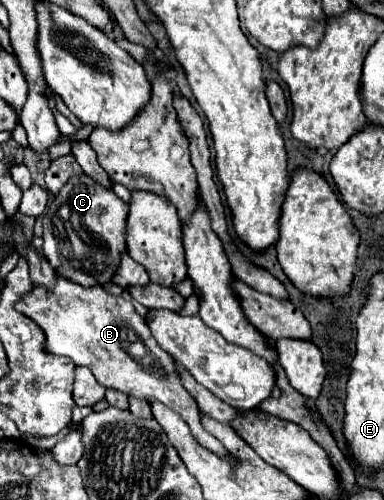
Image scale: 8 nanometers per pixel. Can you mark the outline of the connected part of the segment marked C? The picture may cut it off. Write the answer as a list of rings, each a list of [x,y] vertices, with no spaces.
[[[73,175],[65,187],[53,197],[49,207],[43,213],[43,255],[49,259],[51,267],[57,271],[57,275],[79,283],[83,287],[93,285],[105,285],[111,281],[113,273],[119,267],[121,253],[125,251],[125,221],[127,221],[129,205],[121,201],[113,189],[99,185],[87,175]]]

